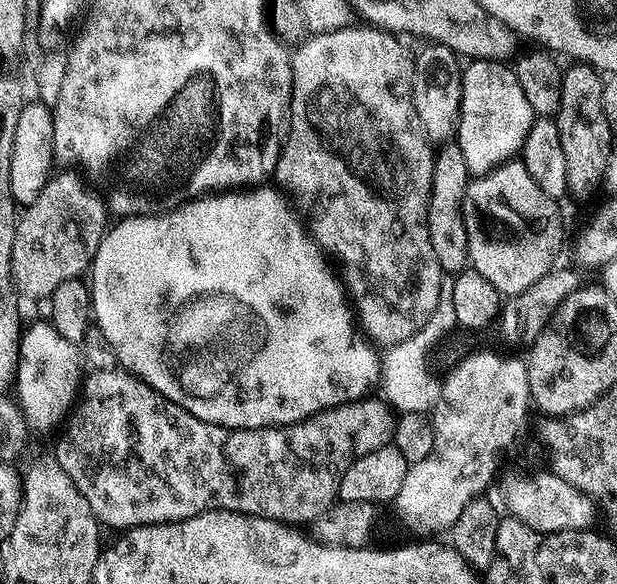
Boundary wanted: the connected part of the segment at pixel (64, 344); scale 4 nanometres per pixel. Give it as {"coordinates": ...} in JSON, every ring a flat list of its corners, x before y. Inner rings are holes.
{"coordinates":[[49,321,36,322,35,326,25,327,22,341,18,343,16,402,22,409,28,430,46,434,49,430,57,431,67,421,84,381,84,363,75,343,64,340]]}

